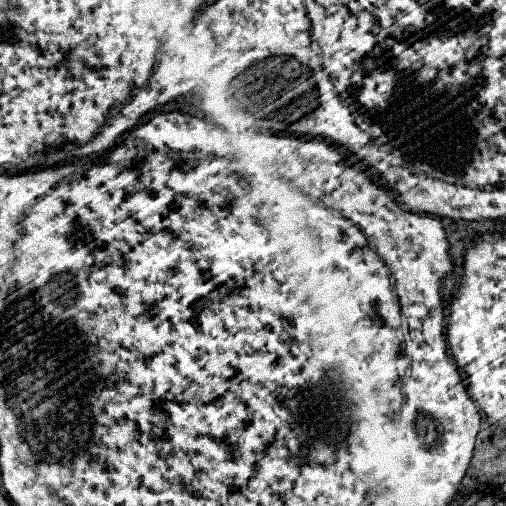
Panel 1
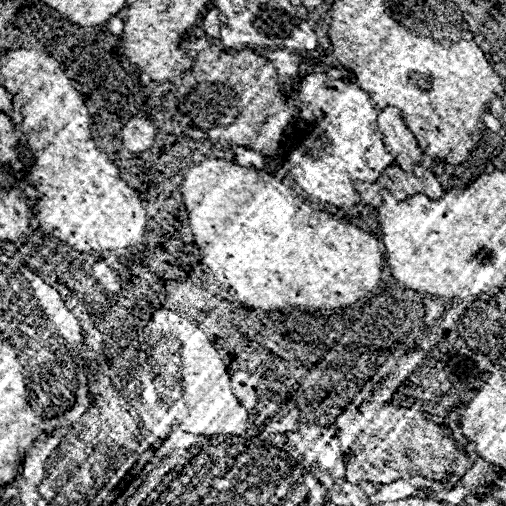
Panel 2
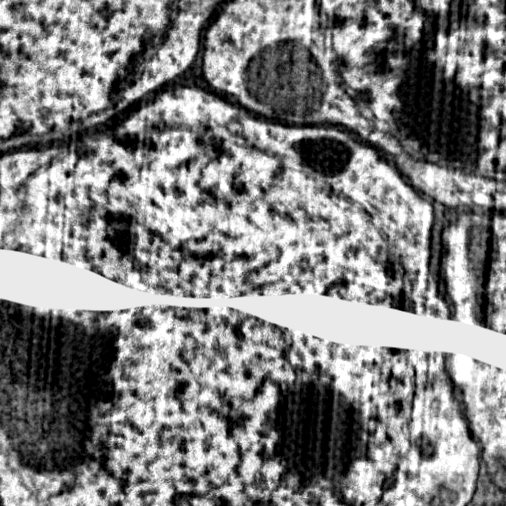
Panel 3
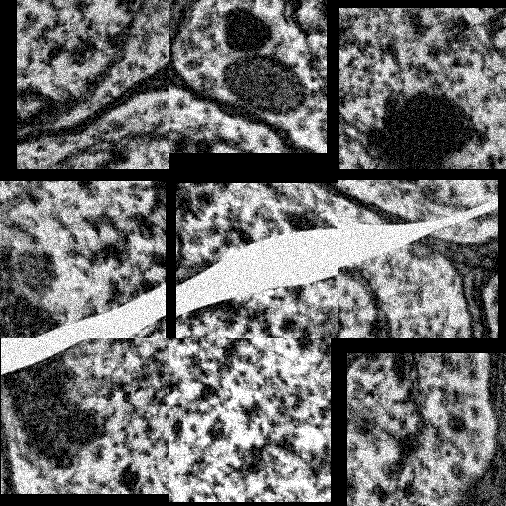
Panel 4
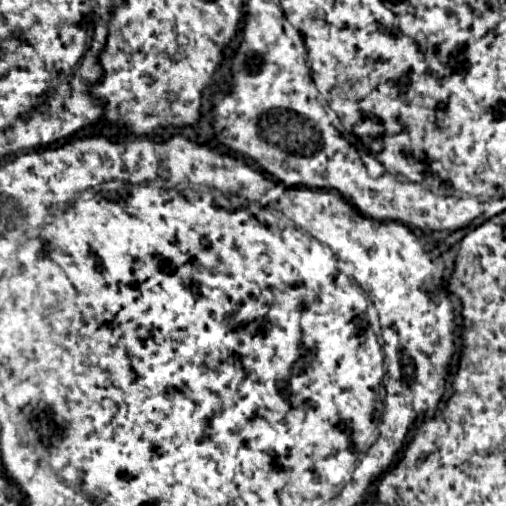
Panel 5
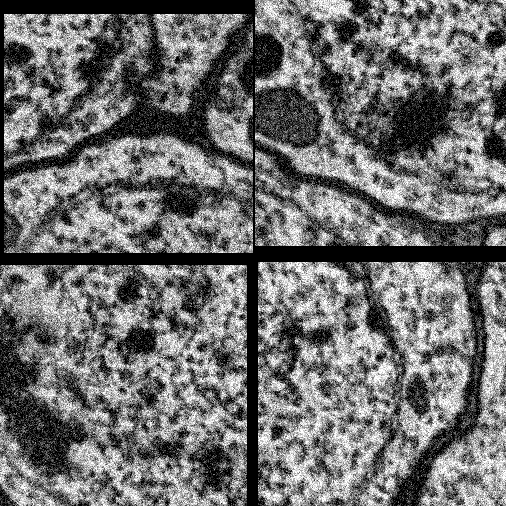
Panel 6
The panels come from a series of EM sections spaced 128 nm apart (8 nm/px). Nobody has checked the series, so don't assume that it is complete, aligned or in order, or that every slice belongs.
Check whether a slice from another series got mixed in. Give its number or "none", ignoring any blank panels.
2

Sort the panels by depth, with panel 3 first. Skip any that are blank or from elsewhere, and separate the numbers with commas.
3, 1, 4, 6, 5

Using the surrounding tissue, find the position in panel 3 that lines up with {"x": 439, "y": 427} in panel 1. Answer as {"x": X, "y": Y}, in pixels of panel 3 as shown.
{"x": 438, "y": 459}

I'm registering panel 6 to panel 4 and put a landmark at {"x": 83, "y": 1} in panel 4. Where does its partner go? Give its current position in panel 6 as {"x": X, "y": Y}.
{"x": 76, "y": 29}

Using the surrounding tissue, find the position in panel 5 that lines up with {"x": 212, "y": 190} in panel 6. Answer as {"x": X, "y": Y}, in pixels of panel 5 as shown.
{"x": 209, "y": 177}

